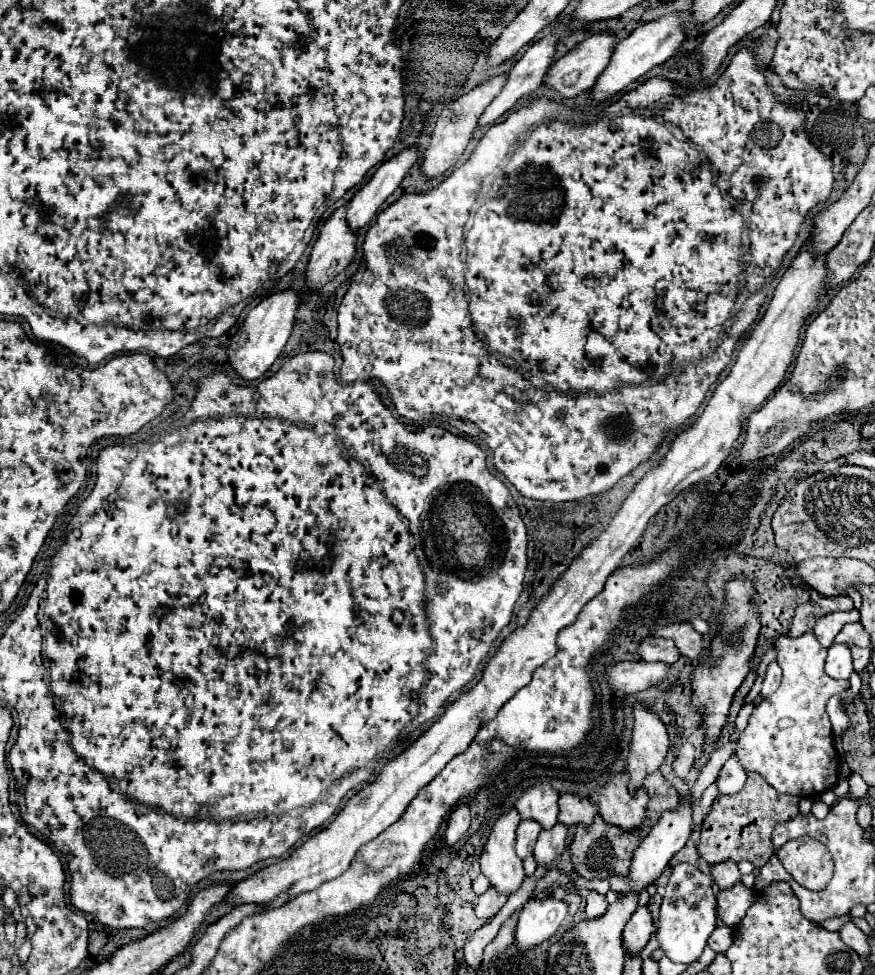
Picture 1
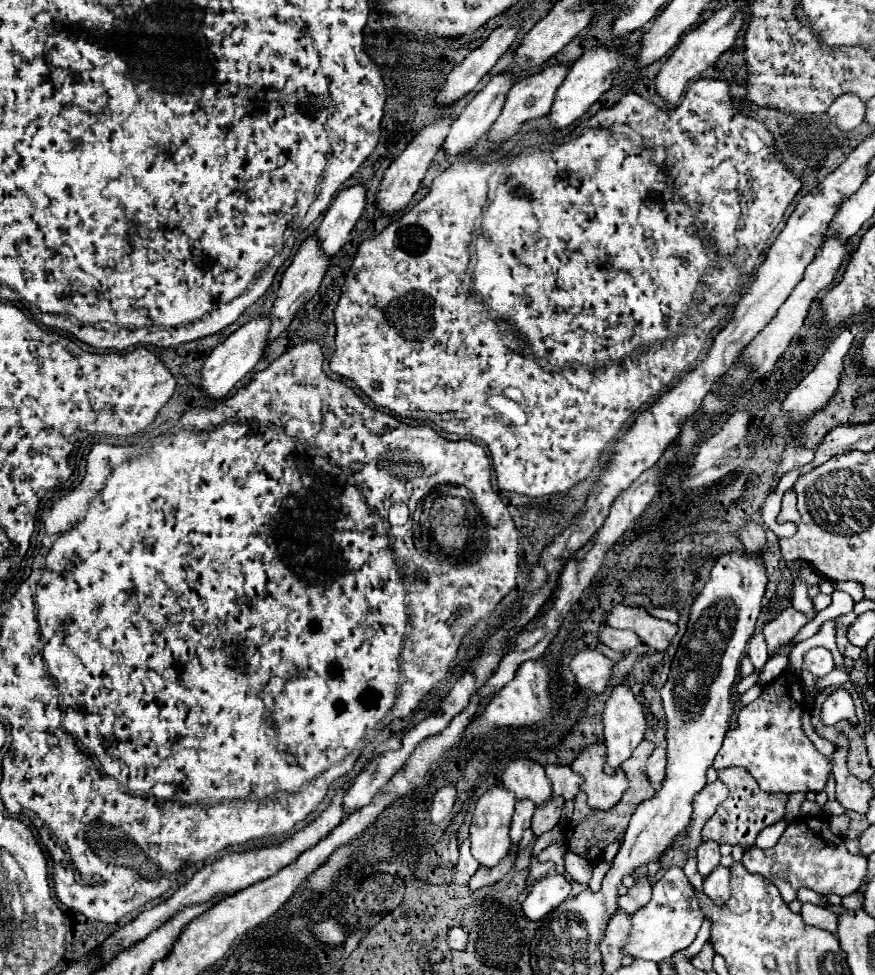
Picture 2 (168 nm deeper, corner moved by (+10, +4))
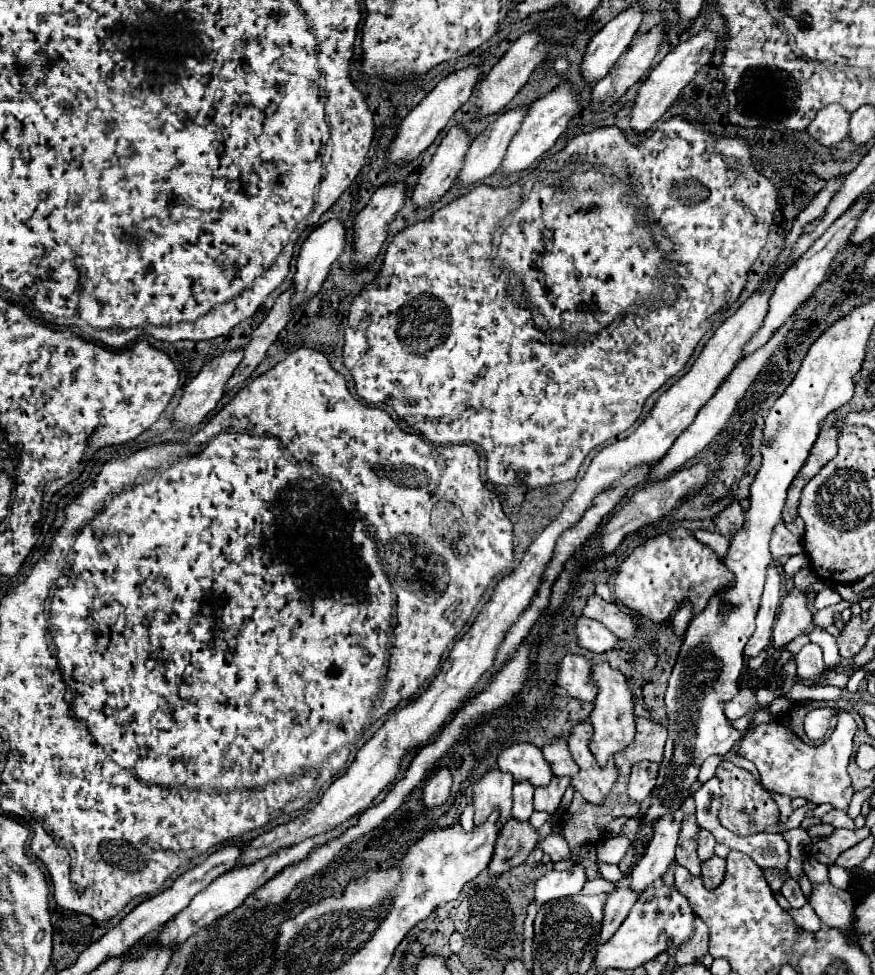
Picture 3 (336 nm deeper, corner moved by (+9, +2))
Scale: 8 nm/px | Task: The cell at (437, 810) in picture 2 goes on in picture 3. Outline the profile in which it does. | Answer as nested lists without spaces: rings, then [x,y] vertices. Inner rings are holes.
[[[441,768],[431,778],[427,778],[423,788],[423,802],[427,804],[427,808],[445,804],[451,796],[451,786],[453,786],[453,778],[447,768]]]

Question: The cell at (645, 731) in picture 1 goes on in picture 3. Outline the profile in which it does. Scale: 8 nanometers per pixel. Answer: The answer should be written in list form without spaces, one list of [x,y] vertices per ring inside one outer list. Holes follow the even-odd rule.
[[[595,664],[593,670],[593,680],[599,686],[599,694],[595,698],[595,706],[591,712],[591,724],[593,724],[593,740],[589,744],[595,760],[599,762],[599,766],[605,766],[607,760],[617,754],[619,750],[625,750],[627,746],[631,746],[633,738],[635,738],[635,706],[633,706],[633,692],[629,690],[627,678],[619,672],[613,670],[609,664]]]

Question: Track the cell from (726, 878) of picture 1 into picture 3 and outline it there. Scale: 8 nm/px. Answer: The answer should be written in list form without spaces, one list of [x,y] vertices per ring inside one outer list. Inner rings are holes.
[[[701,830],[699,832],[699,860],[701,862],[705,862],[705,860],[709,860],[713,854],[715,854],[715,838],[713,838],[713,834],[711,832],[707,832],[707,830]]]

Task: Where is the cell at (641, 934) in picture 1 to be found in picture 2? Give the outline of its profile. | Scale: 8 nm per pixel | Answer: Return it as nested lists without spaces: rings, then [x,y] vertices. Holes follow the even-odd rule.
[[[648,880],[636,882],[632,888],[628,888],[626,896],[620,896],[618,906],[620,906],[624,912],[632,914],[632,912],[636,912],[638,908],[646,906],[646,904],[650,902],[650,896],[652,896],[652,886],[650,886],[650,882],[648,882]]]

